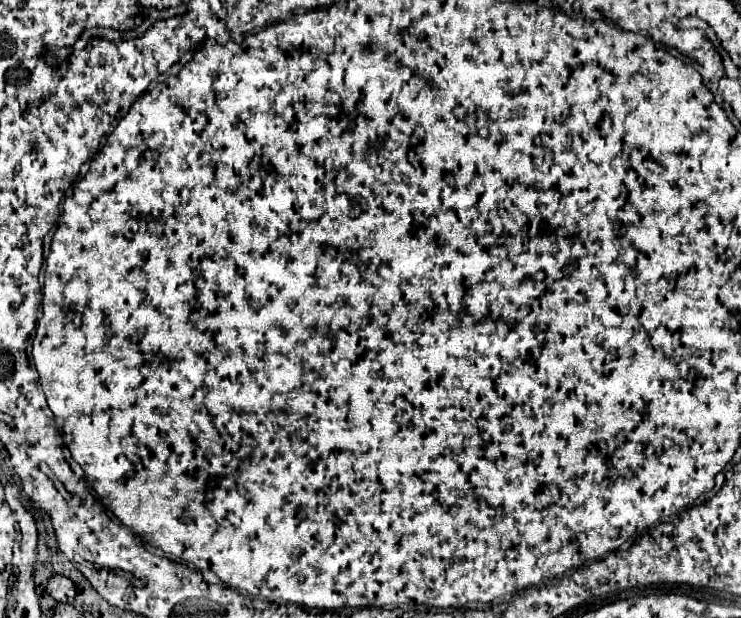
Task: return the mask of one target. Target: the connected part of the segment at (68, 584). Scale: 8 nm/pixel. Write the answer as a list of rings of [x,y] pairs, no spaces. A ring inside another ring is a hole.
[[[52,575],[46,583],[46,593],[56,601],[72,601],[76,597],[76,587],[70,579],[62,575]]]

